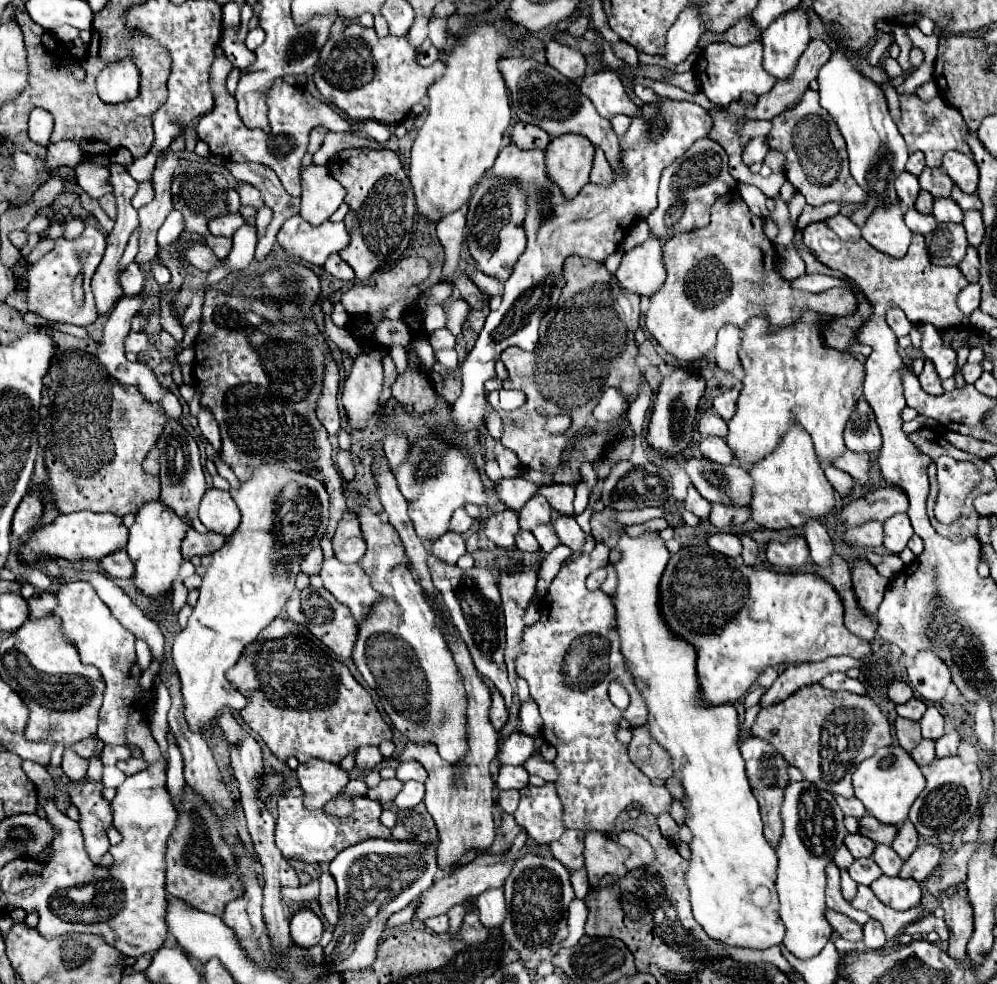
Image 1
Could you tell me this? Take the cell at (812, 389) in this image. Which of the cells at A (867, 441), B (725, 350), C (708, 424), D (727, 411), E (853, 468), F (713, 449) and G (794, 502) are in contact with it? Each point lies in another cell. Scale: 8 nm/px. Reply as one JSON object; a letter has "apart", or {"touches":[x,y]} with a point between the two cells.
{"A":{"touches":[846,422]},"B":{"touches":[739,348]},"C":{"touches":[727,429]},"D":{"touches":[735,406]},"E":{"touches":[838,456]},"F":{"touches":[729,446]},"G":{"touches":[784,433]}}

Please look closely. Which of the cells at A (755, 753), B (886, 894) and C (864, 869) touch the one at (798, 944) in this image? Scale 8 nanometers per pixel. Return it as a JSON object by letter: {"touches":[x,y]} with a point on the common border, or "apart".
{"A":{"touches":[780,813]},"B":"apart","C":"apart"}

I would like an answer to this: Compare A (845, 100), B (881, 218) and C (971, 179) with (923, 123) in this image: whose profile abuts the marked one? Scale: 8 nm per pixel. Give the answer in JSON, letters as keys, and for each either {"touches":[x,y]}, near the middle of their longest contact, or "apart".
{"A":{"touches":[902,137]},"B":"apart","C":{"touches":[954,150]}}

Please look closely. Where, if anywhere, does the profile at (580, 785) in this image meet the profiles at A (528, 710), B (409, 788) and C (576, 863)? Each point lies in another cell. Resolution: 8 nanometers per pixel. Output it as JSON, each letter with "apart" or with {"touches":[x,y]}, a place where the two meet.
{"A":{"touches":[539,713]},"B":"apart","C":{"touches":[576,829]}}

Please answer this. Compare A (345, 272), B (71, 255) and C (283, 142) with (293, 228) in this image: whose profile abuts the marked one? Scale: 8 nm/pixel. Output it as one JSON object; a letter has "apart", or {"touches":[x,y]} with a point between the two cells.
{"A":{"touches":[329,256]},"B":"apart","C":"apart"}

